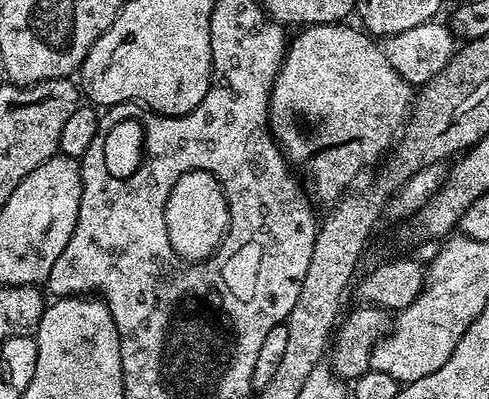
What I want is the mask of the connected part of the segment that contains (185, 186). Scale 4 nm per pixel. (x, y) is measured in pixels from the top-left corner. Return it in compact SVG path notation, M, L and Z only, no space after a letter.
M193 171L180 176L168 196L165 207L165 225L168 226L167 239L180 256L200 258L212 250L220 238L226 222L226 198L220 190L215 190L214 175Z

